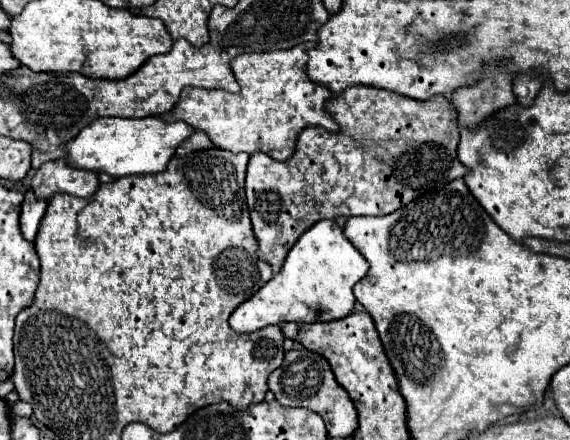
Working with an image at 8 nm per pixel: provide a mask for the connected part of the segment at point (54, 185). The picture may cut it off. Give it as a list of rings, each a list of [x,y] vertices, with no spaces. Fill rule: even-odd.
[[[65,160],[45,162],[33,176],[33,190],[37,198],[51,198],[65,192],[73,196],[91,196],[99,188],[99,174],[69,166]]]

